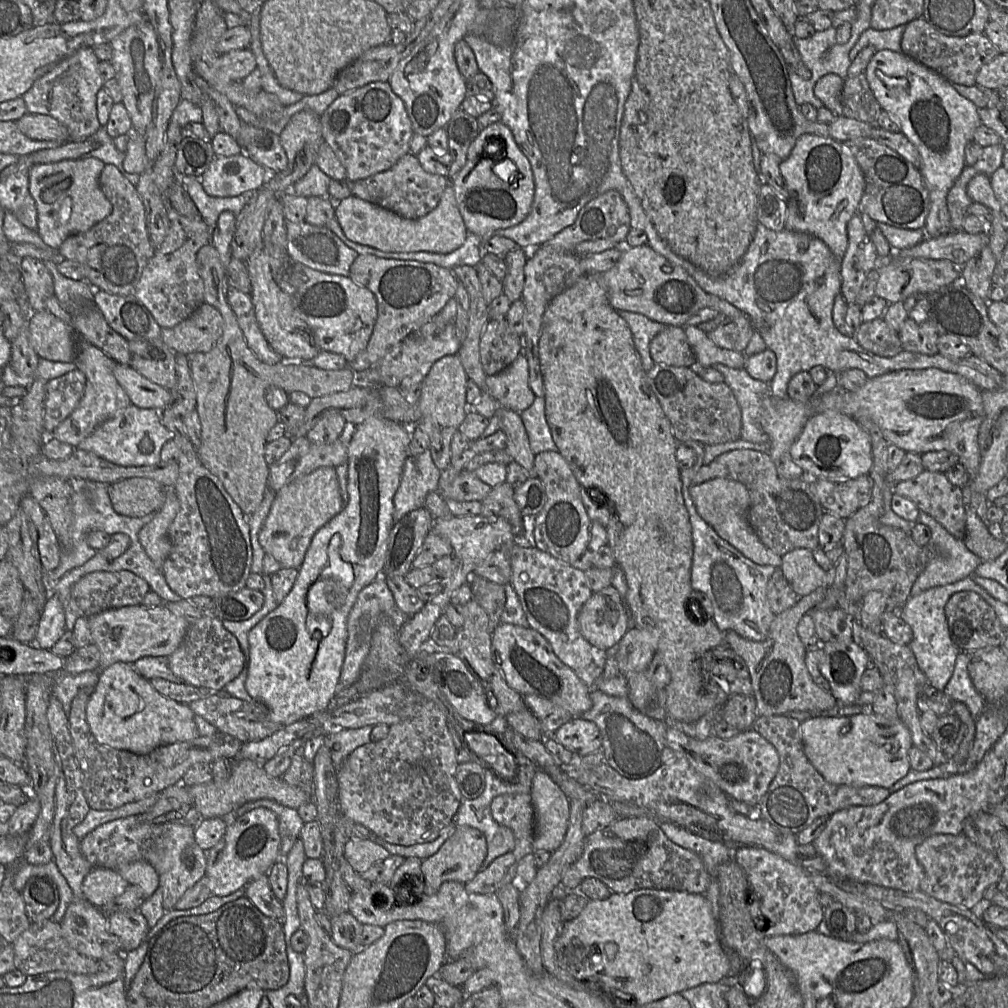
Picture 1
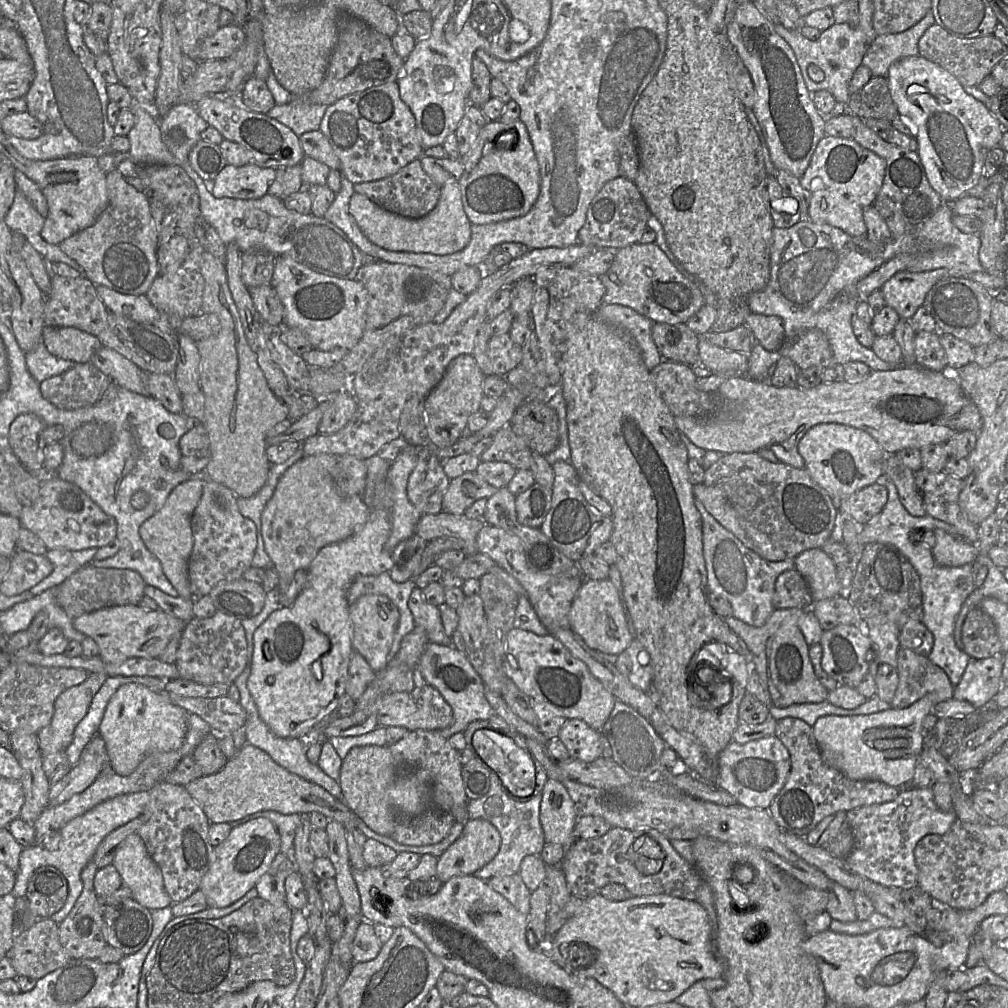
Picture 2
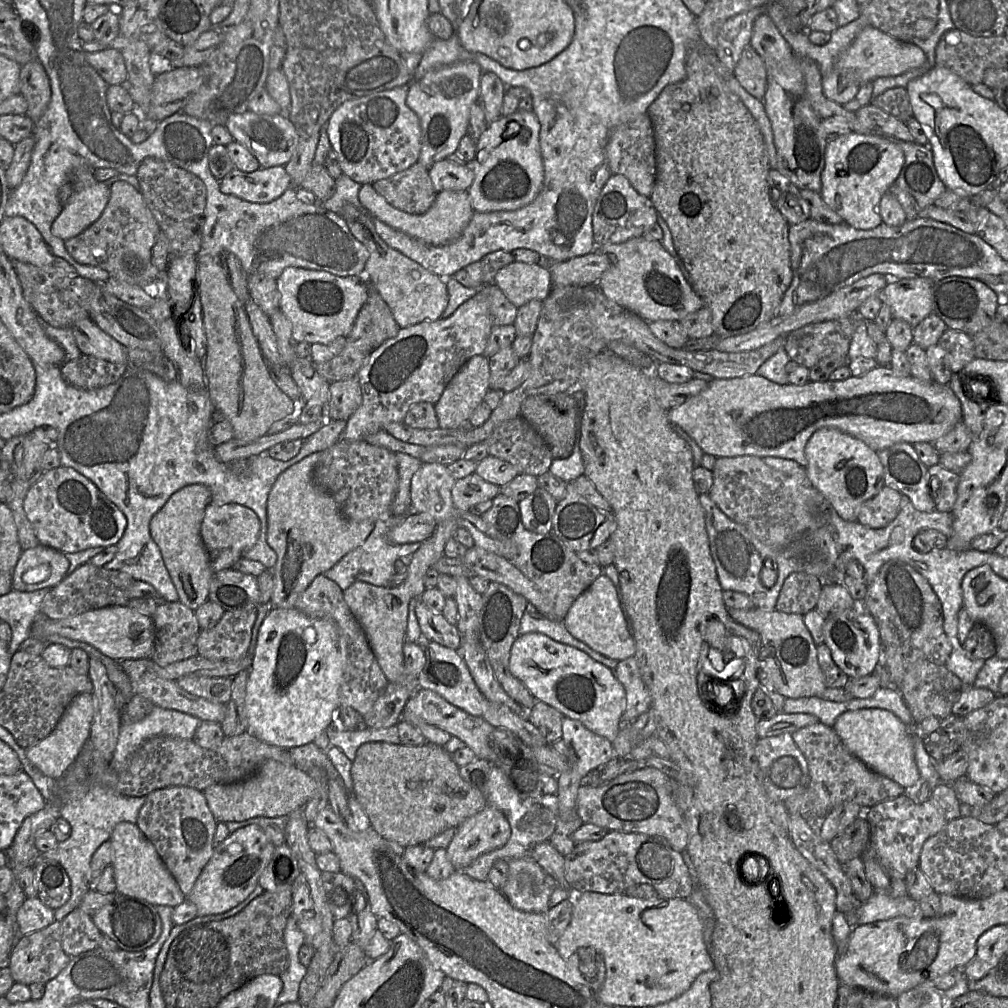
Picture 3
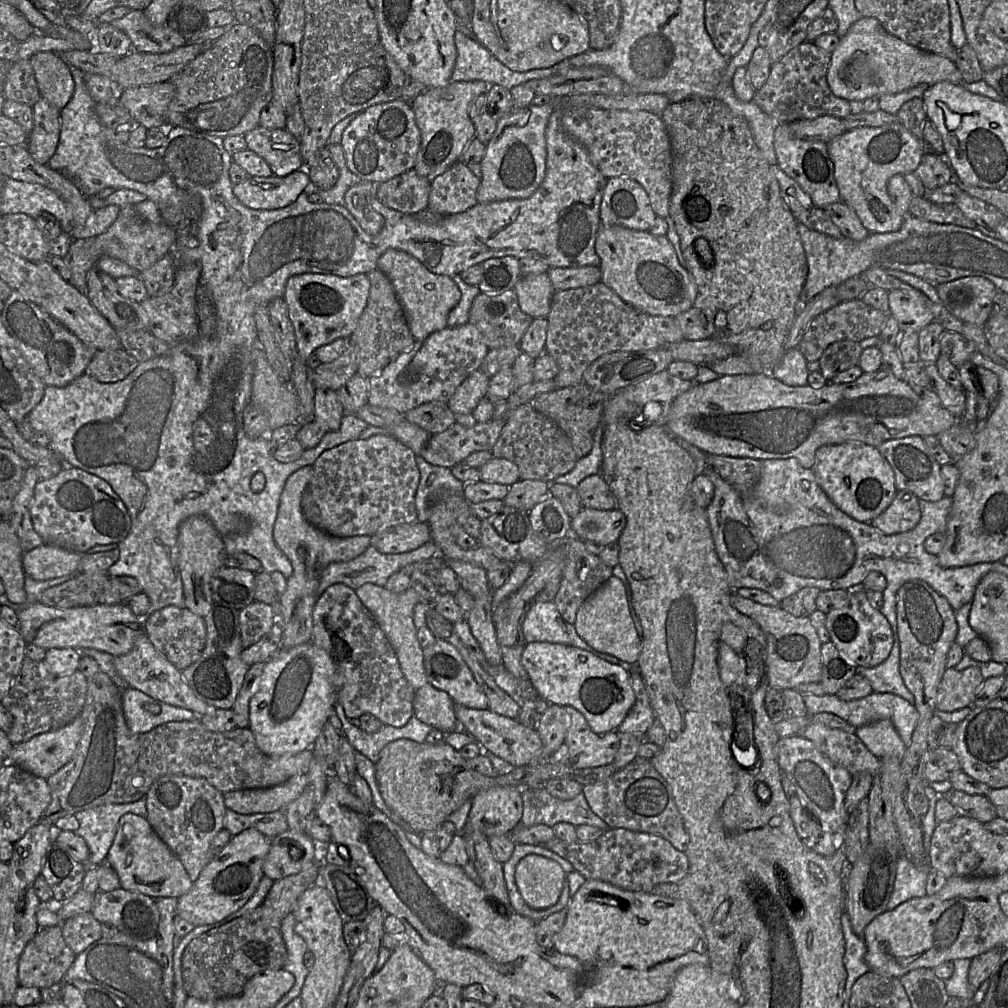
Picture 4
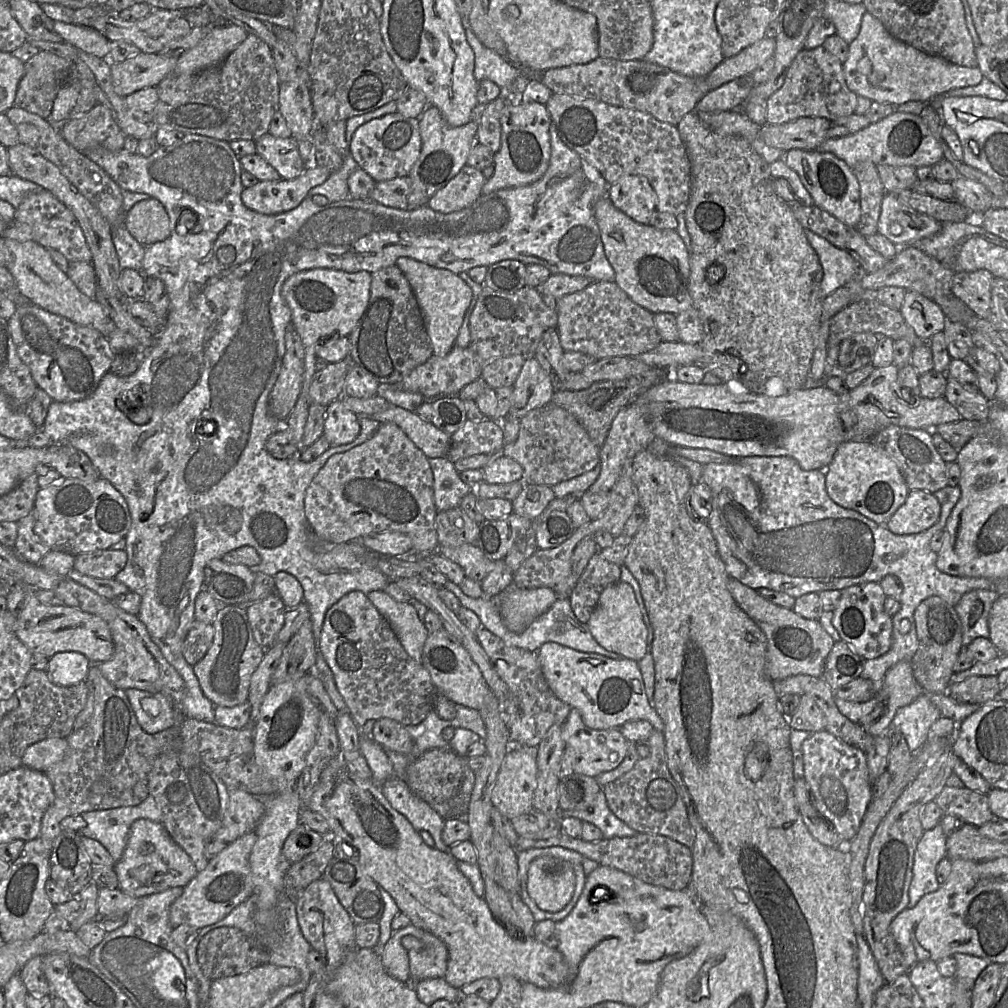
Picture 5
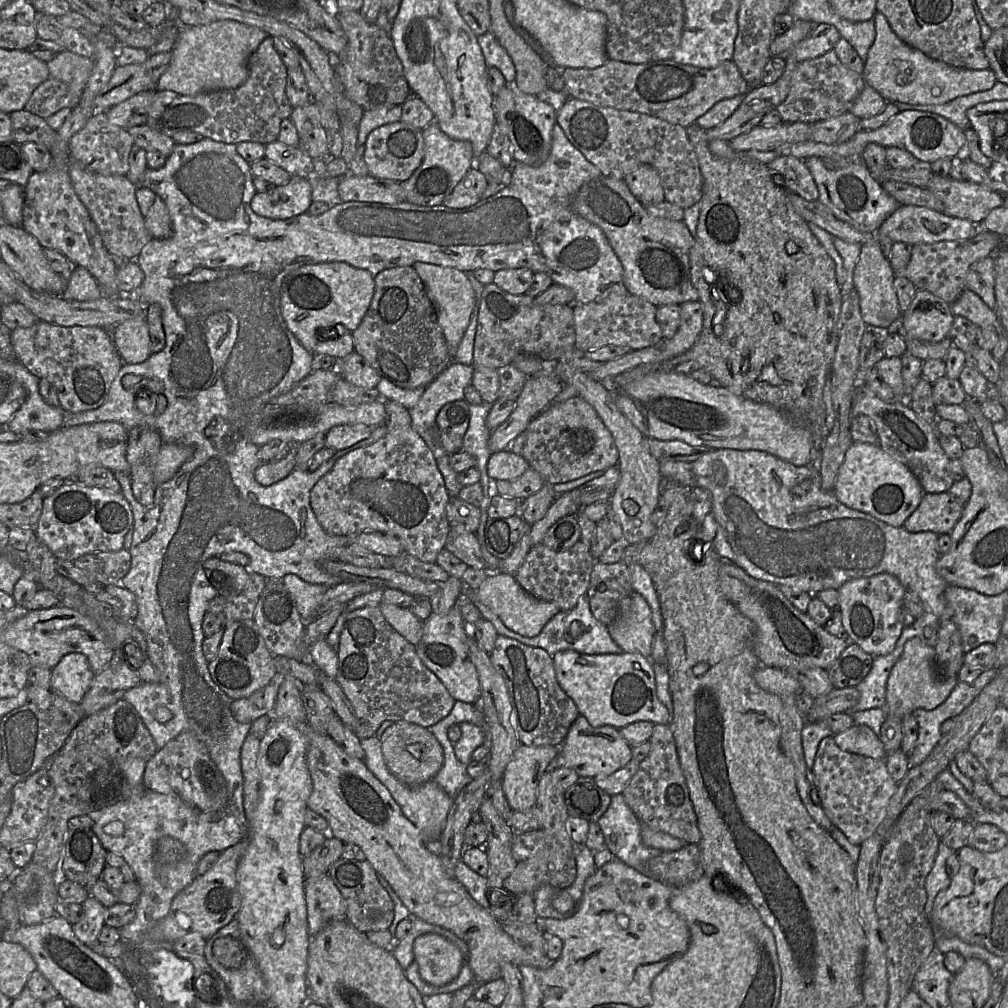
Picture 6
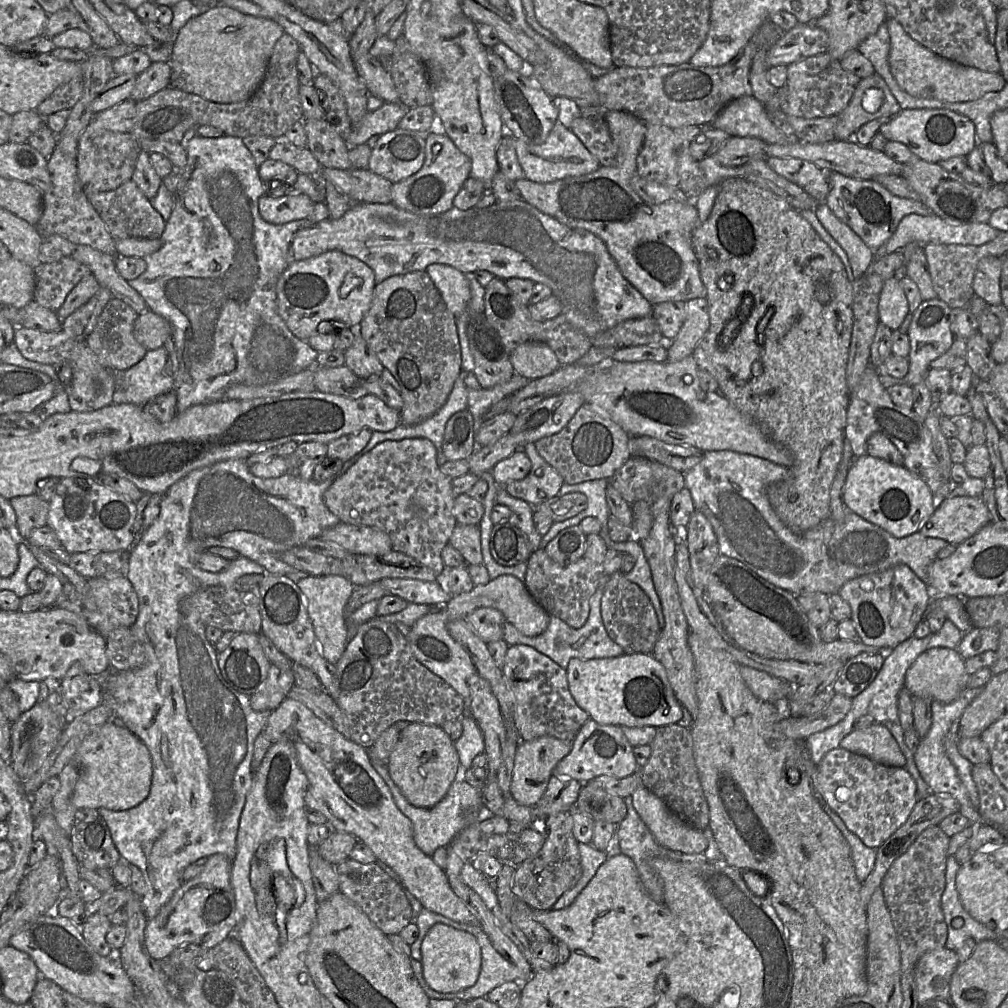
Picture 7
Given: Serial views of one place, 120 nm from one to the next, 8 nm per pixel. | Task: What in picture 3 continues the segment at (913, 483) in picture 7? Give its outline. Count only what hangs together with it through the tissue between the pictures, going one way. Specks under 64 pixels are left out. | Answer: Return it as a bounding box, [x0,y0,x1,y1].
[805,428,885,522]

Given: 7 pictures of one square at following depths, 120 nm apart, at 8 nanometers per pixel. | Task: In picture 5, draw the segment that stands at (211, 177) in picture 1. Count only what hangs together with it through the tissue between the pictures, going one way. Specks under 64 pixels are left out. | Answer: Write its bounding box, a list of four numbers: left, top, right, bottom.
[241,166,331,215]

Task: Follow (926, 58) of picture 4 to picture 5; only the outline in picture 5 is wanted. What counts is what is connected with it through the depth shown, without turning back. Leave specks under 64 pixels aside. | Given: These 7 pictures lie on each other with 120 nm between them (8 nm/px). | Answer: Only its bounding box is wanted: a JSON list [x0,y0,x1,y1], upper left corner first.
[842,12,984,107]

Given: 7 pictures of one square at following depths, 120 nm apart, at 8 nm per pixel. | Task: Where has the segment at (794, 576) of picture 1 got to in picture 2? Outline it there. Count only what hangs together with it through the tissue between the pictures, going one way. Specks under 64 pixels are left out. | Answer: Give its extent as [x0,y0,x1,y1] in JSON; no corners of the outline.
[794,548,840,602]

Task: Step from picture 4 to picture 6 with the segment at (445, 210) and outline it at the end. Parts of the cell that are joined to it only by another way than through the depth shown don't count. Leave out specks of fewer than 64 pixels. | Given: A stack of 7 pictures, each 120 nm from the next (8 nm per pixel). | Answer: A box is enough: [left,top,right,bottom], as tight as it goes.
[442,166,487,209]

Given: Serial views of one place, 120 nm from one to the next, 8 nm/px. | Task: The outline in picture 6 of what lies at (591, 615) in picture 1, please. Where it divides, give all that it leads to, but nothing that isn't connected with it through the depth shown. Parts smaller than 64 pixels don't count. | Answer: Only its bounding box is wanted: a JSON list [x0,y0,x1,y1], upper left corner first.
[608,591,655,657]

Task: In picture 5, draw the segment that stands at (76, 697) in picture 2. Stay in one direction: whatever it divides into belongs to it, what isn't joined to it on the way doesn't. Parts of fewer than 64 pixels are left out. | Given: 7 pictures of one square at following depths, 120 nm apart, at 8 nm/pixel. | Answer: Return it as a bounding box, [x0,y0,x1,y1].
[22,738,67,772]

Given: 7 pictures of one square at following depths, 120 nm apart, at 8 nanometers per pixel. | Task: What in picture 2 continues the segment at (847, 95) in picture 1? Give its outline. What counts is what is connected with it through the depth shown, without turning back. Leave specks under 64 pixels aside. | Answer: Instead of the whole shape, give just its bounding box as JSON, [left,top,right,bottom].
[846,76,900,121]

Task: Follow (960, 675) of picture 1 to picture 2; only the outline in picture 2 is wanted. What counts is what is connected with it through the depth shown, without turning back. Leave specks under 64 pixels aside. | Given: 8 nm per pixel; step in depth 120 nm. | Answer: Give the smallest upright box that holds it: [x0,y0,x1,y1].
[953,654,1003,710]

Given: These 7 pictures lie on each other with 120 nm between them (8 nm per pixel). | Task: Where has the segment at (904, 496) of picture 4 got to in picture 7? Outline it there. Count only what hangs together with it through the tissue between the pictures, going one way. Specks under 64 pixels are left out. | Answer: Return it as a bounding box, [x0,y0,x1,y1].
[918,495,991,545]

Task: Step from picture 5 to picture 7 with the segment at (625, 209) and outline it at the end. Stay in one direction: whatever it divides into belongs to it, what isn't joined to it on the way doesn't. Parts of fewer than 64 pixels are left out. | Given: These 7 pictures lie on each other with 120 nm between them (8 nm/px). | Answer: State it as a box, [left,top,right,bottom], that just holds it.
[637,125,702,187]

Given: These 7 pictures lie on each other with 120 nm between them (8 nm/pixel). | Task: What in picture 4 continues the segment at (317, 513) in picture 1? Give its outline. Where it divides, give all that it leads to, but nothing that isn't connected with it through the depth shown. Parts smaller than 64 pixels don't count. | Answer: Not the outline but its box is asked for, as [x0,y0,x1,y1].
[273,465,371,648]

